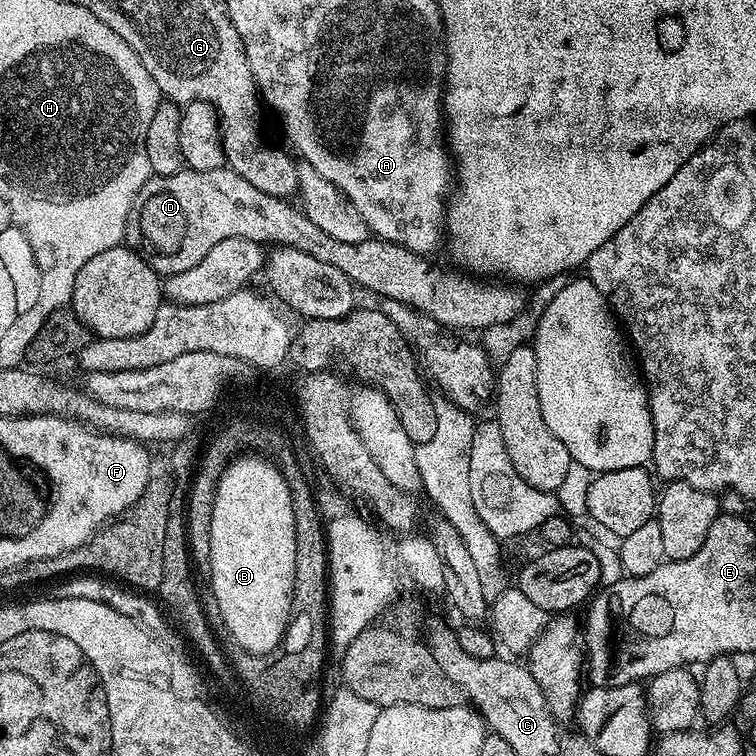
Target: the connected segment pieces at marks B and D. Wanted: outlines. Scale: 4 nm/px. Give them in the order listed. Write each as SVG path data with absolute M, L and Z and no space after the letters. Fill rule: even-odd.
M237 455L229 463L221 474L220 482L217 486L216 498L213 502L213 522L210 527L210 554L207 563L212 564L212 596L216 599L216 604L220 607L220 616L224 619L224 624L228 627L230 635L236 639L236 648L245 652L251 652L253 656L268 656L285 643L284 631L288 628L288 619L294 613L293 594L294 580L296 572L296 506L290 486L289 477L280 473L280 468L276 464L271 464L264 456L243 456Z
M227 166L219 168L218 170L206 170L205 172L199 172L190 167L185 167L183 172L178 174L170 174L169 176L149 176L148 180L142 186L142 190L137 194L134 206L130 210L128 215L128 221L126 222L126 230L124 231L123 243L127 247L131 248L133 252L138 253L141 258L146 261L148 265L160 273L161 277L167 278L178 274L182 270L190 270L190 266L198 266L198 262L202 262L202 258L206 258L206 253L214 246L218 246L218 242L223 242L225 238L246 238L247 240L253 240L259 244L265 245L268 240L273 240L271 243L276 246L283 246L286 248L293 248L294 250L302 250L302 254L310 254L314 258L318 258L318 262L330 262L330 266L338 266L338 270L342 270L342 274L346 274L346 278L352 280L353 285L359 286L360 284L364 288L369 288L376 296L385 296L388 300L397 300L400 304L405 304L405 309L411 310L413 313L419 314L432 324L441 324L444 328L477 328L477 330L483 330L490 326L495 326L499 323L509 322L524 308L526 301L526 292L520 288L521 285L516 282L501 282L496 278L481 278L476 274L465 274L460 270L452 270L456 272L447 272L444 268L435 268L432 264L427 264L425 257L419 252L411 252L406 250L402 246L392 244L388 240L381 240L379 238L369 238L360 244L350 244L346 242L338 242L336 238L330 238L330 234L325 234L321 228L314 226L314 222L310 222L310 218L299 207L294 208L285 197L271 196L270 194L262 194L262 190L255 189L254 186L250 186L250 182L246 182L246 178L242 178L237 174L233 168Z

